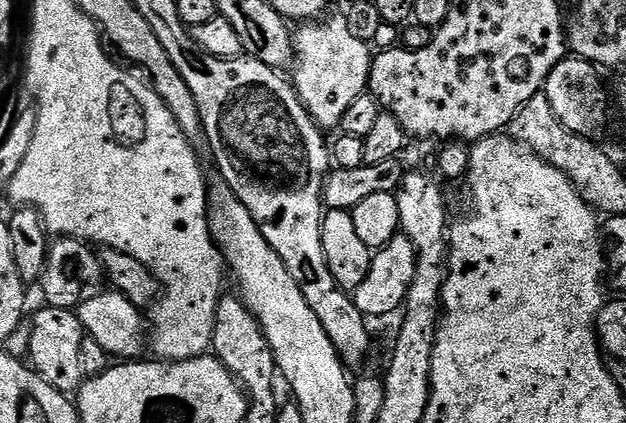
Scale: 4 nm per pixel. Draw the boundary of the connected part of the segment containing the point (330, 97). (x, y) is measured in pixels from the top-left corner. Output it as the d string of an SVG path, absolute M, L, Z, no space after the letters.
M332 16L326 19L304 22L297 27L300 29L295 29L294 67L291 69L290 83L314 123L324 130L336 130L342 122L342 114L346 114L354 98L367 89L374 52L352 33L346 17Z

